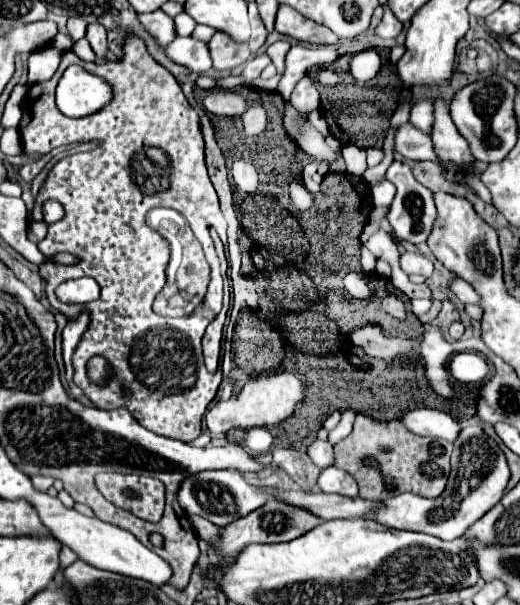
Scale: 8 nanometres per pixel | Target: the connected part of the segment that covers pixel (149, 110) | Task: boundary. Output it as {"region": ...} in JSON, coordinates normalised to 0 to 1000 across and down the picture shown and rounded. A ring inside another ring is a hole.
{"region":[[[254,60],[242,66],[238,96],[231,102],[162,109],[215,142],[215,169],[192,185],[150,198],[123,192],[104,172],[104,145],[115,122],[135,106],[162,109],[162,102],[131,83],[112,119],[96,132],[54,145],[54,172],[35,215],[50,255],[88,255],[100,245],[158,231],[196,231],[177,251],[115,264],[100,278],[100,291],[81,304],[62,344],[62,364],[81,364],[81,337],[92,327],[108,327],[127,347],[127,357],[96,370],[88,393],[73,400],[77,417],[88,423],[135,417],[154,426],[142,440],[100,433],[77,440],[77,456],[88,466],[88,489],[100,509],[123,522],[154,522],[162,512],[173,512],[173,542],[138,590],[142,635],[185,674],[223,678],[242,671],[265,701],[288,714],[346,731],[369,731],[385,721],[388,688],[427,628],[427,615],[408,618],[396,612],[385,572],[396,539],[427,509],[423,433],[404,390],[408,357],[427,357],[427,350],[396,284],[385,198],[354,162],[338,129],[285,89],[269,63]],[[300,340],[335,344],[362,364],[408,443],[400,483],[385,509],[365,519],[365,529],[312,526],[292,512],[300,486],[319,469],[315,446],[327,428],[319,395],[277,367],[281,350]],[[158,456],[173,456],[196,473],[192,496],[185,496],[185,502],[119,502],[104,486],[108,473]],[[177,588],[200,588],[215,605],[204,635],[173,631],[169,595]],[[238,638],[254,655],[238,655]]]}

